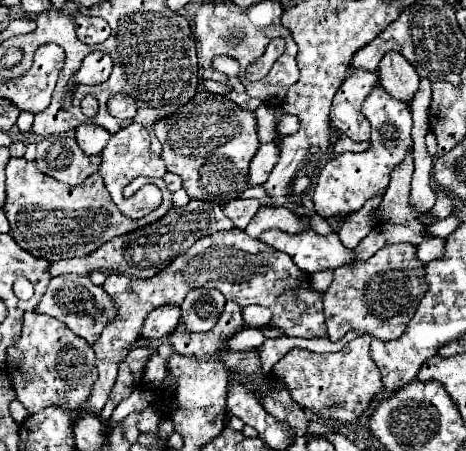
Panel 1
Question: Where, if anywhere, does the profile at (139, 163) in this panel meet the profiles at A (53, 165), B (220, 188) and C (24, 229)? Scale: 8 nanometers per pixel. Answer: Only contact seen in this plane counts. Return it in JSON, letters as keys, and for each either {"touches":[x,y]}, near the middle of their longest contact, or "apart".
{"A":{"touches":[99,163]},"B":{"touches":[164,162]},"C":{"touches":[107,190]}}

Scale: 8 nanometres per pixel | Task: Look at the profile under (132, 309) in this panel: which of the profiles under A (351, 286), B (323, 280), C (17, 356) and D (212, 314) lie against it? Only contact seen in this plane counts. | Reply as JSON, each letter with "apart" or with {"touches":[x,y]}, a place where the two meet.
{"A":{"touches":[323,313]},"B":{"touches":[313,287]},"C":{"touches":[97,376]},"D":{"touches":[204,288]}}

